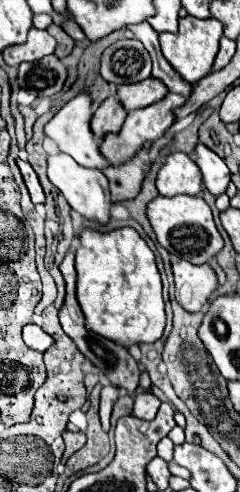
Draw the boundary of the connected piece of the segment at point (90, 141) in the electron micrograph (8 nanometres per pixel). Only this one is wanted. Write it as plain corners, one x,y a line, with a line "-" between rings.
90,93
74,95
58,113
46,123
44,133
54,139
60,151
72,155
82,167
104,169
110,163
100,155
98,141
90,131
92,99

